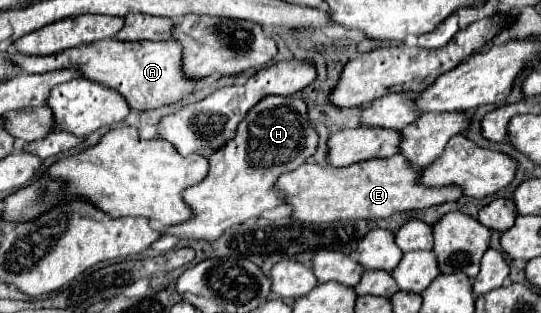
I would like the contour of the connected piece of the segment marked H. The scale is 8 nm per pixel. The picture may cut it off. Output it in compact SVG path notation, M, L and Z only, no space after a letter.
M301 94L265 96L265 100L259 100L257 106L247 112L245 120L241 120L235 138L209 156L211 168L207 178L183 192L185 202L193 210L193 218L165 228L163 234L215 240L233 224L239 226L259 218L277 224L293 220L292 209L283 203L285 196L275 188L275 182L281 174L293 172L309 156L313 156L317 150L317 140L319 136L313 130L307 104Z

